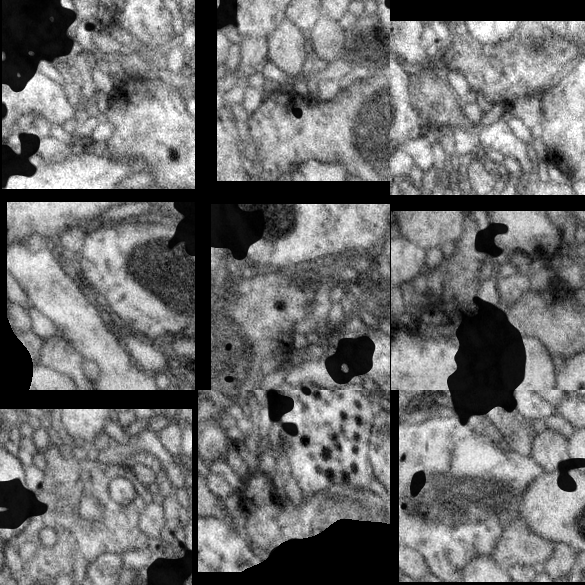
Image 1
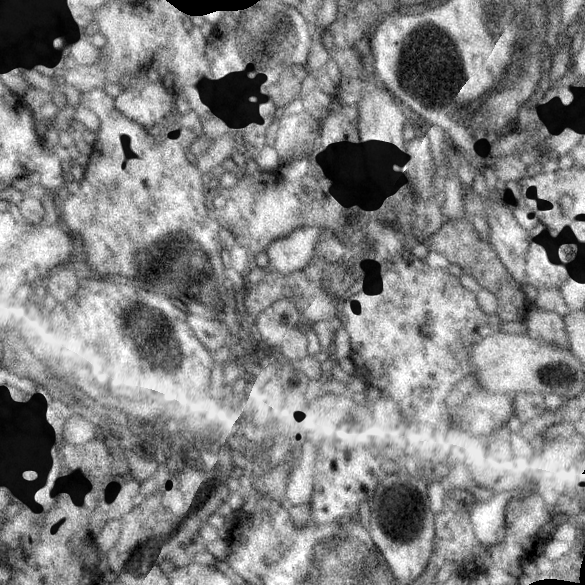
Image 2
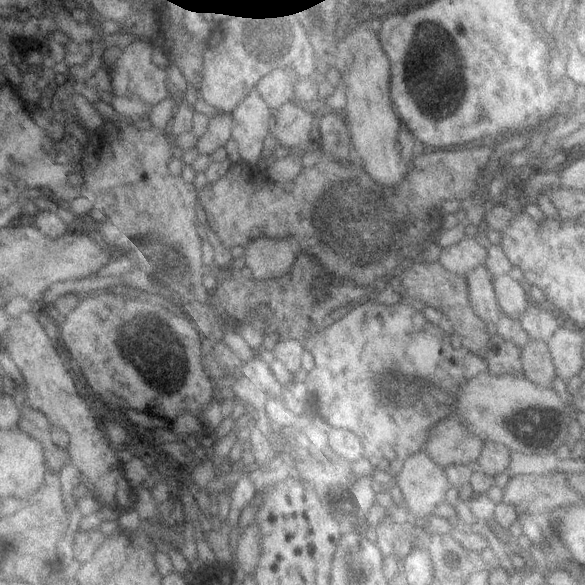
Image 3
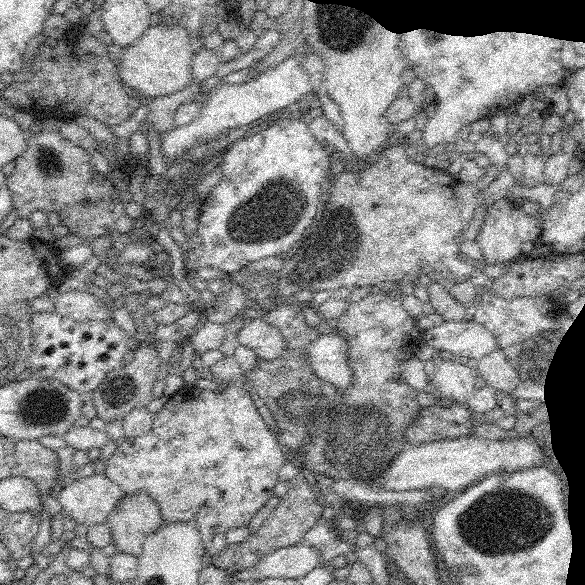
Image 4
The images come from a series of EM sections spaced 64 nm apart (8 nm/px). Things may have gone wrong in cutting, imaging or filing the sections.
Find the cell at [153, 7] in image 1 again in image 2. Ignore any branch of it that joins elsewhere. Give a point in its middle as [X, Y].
[148, 102]

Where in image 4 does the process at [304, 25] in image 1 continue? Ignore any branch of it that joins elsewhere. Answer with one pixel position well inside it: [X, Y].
[498, 374]

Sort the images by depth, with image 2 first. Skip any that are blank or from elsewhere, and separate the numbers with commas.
2, 4, 3, 1

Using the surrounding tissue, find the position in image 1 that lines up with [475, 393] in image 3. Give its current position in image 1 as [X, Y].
[531, 495]

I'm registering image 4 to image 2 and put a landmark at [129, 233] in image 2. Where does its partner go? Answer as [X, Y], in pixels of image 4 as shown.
[368, 206]

